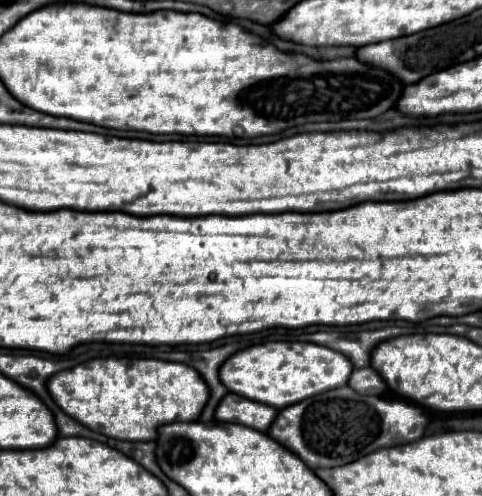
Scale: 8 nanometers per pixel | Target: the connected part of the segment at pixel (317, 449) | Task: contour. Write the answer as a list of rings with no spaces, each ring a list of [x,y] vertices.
[[[343,386],[325,394],[307,398],[297,406],[279,412],[269,428],[269,436],[295,452],[309,468],[335,468],[363,458],[379,448],[409,444],[425,434],[429,418],[425,410],[401,398],[363,396]]]

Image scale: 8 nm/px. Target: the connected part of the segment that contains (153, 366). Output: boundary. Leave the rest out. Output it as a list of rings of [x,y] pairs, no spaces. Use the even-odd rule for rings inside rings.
[[[97,358],[75,368],[63,370],[49,378],[47,388],[55,400],[55,404],[81,422],[83,426],[101,432],[109,438],[129,440],[129,442],[151,442],[157,440],[159,428],[169,422],[179,420],[197,420],[201,414],[201,406],[205,406],[205,398],[209,398],[209,390],[205,390],[205,382],[201,382],[201,374],[183,362],[165,362],[157,358]]]

